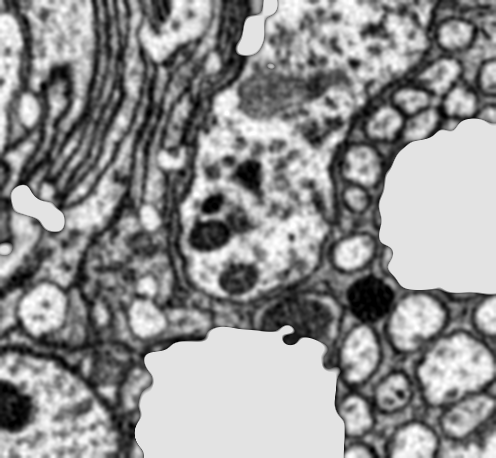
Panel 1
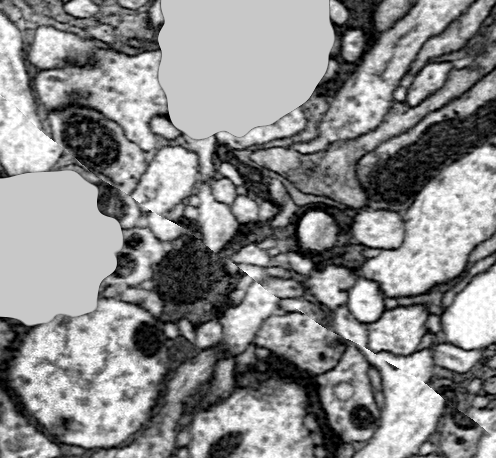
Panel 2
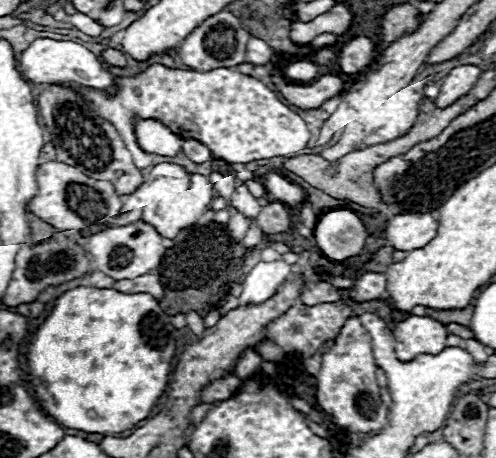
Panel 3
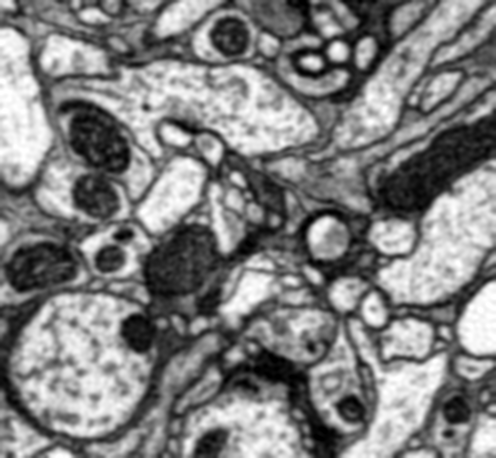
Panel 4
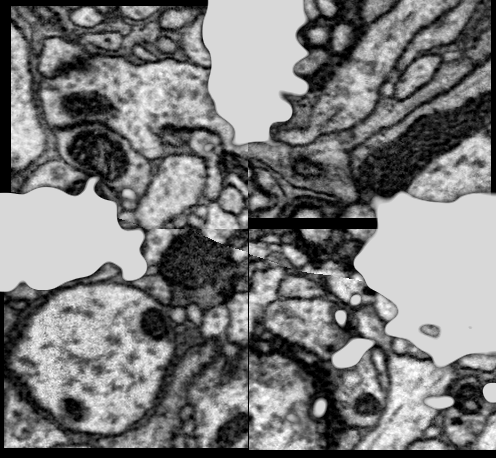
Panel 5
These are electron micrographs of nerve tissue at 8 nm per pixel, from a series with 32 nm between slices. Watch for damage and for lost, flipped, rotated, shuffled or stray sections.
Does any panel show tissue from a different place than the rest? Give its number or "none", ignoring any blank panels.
1

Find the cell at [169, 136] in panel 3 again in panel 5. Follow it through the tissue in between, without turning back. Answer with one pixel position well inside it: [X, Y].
[169, 137]

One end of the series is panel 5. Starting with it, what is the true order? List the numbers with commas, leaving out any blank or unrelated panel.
5, 2, 4, 3

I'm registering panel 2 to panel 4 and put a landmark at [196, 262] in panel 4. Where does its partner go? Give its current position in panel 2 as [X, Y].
[207, 269]

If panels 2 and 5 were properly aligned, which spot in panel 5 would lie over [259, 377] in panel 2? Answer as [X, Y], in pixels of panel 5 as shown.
[263, 364]

